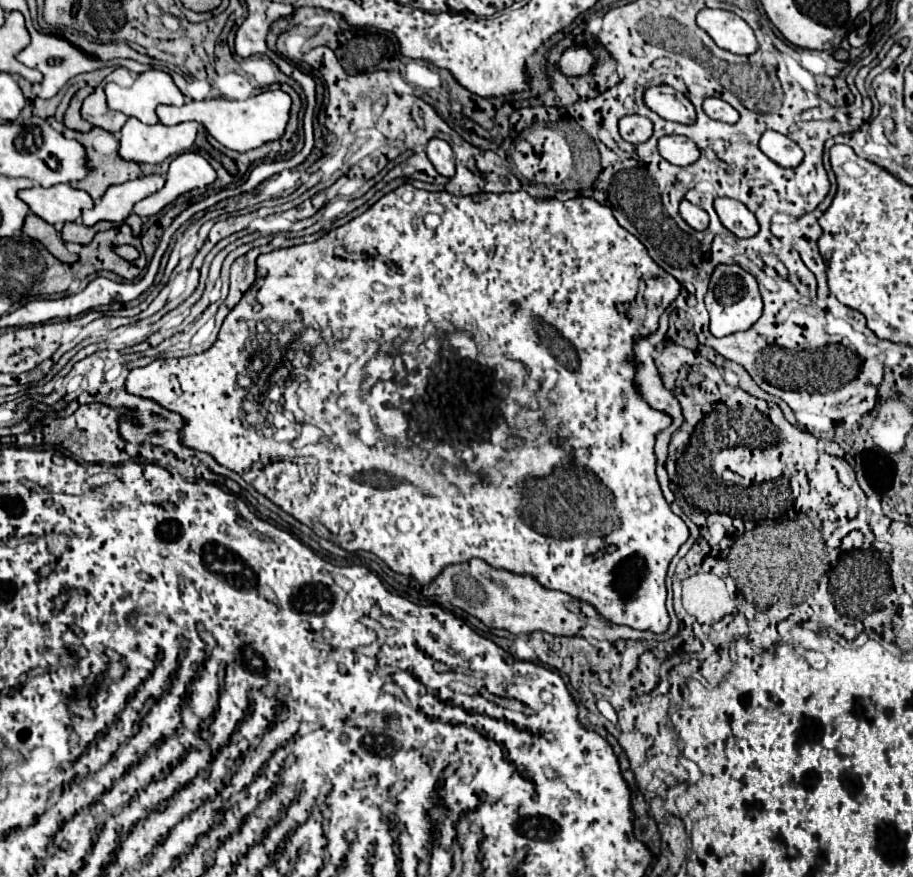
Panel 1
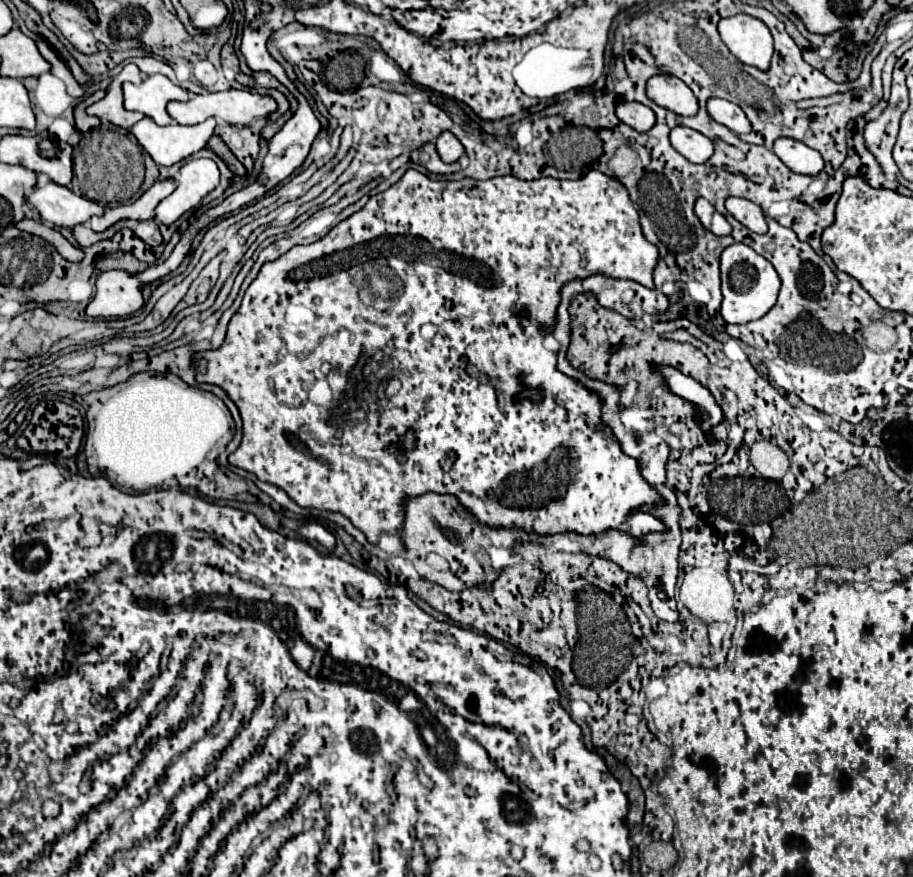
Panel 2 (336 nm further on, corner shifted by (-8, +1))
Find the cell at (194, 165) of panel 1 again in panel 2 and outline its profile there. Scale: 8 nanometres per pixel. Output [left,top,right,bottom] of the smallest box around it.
[155,159,219,225]

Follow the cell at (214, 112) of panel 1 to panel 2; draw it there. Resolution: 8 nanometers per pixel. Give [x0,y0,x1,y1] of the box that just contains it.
[167,91,277,127]

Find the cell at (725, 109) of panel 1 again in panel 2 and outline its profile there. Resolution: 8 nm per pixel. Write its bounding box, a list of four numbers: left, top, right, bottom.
[707,97,751,135]

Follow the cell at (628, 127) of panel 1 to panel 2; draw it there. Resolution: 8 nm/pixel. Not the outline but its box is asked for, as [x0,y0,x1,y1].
[617,101,655,133]

